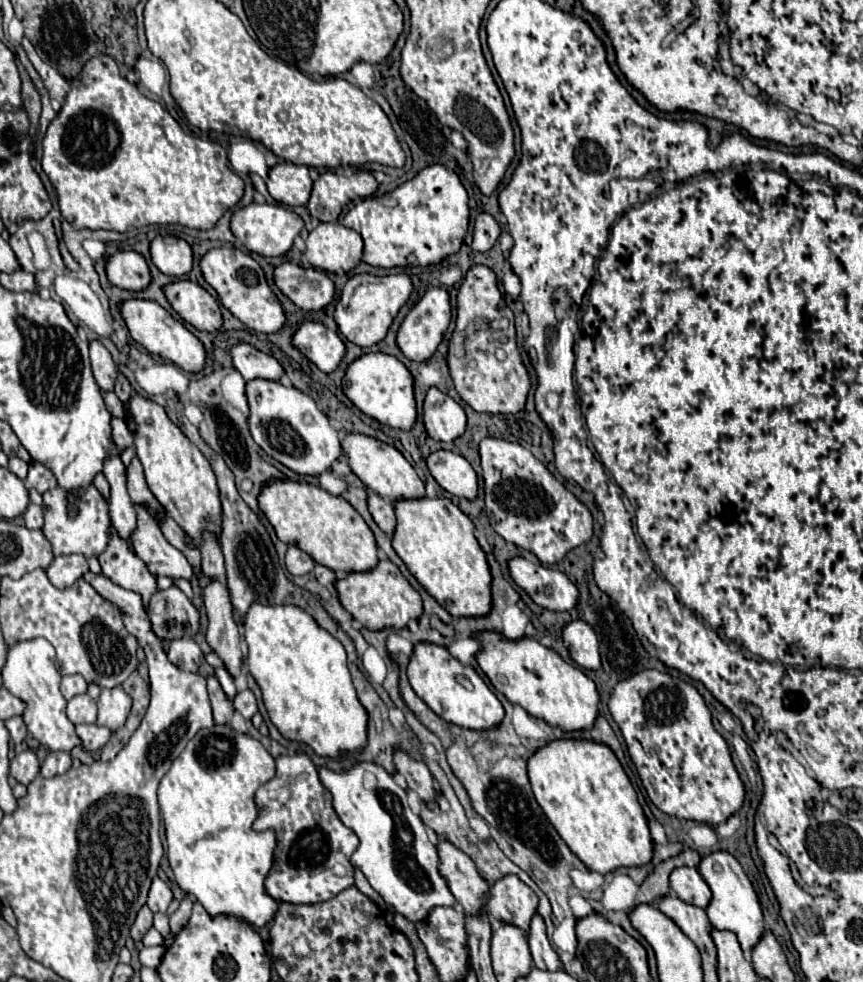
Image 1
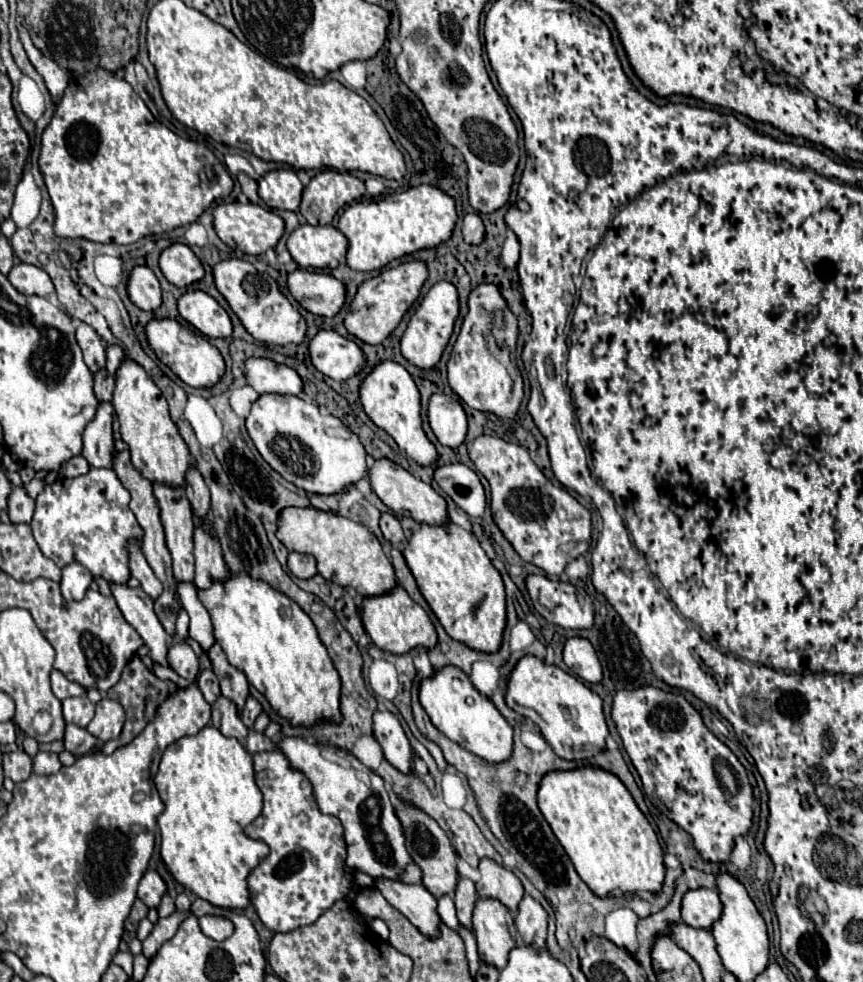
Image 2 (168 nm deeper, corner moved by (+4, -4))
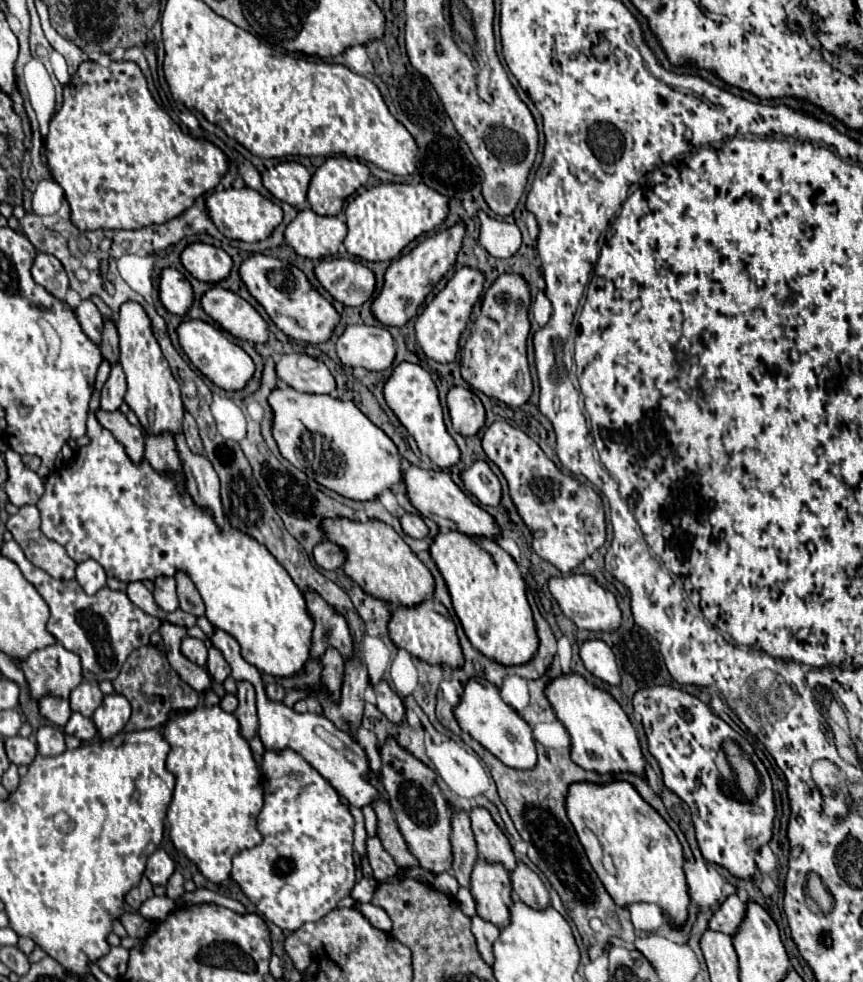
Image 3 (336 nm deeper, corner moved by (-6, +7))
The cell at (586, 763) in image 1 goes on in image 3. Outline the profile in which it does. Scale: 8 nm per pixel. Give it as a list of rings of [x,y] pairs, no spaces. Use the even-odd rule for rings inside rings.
[[[576,781],[566,793],[566,813],[590,865],[618,905],[626,907],[634,901],[656,903],[676,925],[684,923],[690,897],[682,871],[682,845],[670,825],[640,797],[634,785],[628,781],[604,785]]]

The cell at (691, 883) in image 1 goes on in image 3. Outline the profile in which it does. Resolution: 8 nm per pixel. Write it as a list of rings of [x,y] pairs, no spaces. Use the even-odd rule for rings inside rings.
[[[732,893],[712,913],[712,917],[708,921],[708,927],[712,931],[722,931],[726,935],[734,935],[740,921],[744,919],[744,911],[746,911],[746,905],[740,901],[740,897],[736,893]]]

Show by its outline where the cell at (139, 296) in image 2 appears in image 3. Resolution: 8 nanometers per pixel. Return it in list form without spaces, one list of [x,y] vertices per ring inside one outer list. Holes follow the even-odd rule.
[[[162,269],[160,273],[160,283],[158,283],[158,297],[162,305],[174,313],[174,315],[184,315],[186,309],[192,303],[192,287],[188,279],[176,271],[176,269]]]

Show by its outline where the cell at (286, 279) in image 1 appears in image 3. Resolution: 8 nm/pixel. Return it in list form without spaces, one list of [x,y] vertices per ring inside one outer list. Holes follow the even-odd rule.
[[[328,259],[314,267],[320,285],[346,307],[358,307],[370,299],[374,291],[374,273],[358,261]]]

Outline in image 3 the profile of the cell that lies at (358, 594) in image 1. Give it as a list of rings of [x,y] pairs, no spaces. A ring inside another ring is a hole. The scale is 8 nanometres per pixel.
[[[426,599],[418,605],[412,607],[392,607],[390,609],[390,619],[388,619],[388,633],[390,639],[396,647],[406,649],[414,657],[426,661],[426,663],[438,663],[438,665],[450,665],[460,667],[462,665],[462,649],[458,645],[458,635],[456,635],[456,625],[446,611],[446,607],[440,601]]]

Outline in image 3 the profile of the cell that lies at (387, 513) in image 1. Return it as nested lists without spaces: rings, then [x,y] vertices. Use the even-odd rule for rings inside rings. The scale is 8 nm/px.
[[[406,513],[400,517],[400,523],[402,523],[402,529],[406,535],[410,537],[416,537],[416,539],[422,539],[424,535],[428,535],[428,527],[424,525],[422,517],[420,515],[412,515],[412,513]]]

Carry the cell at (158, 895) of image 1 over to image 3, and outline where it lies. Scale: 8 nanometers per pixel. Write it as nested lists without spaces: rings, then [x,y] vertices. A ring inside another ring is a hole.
[[[158,849],[156,853],[152,853],[152,855],[148,857],[144,875],[150,879],[152,885],[166,885],[168,879],[172,877],[172,873],[174,873],[174,863],[172,863],[172,859],[166,855],[164,849]]]

